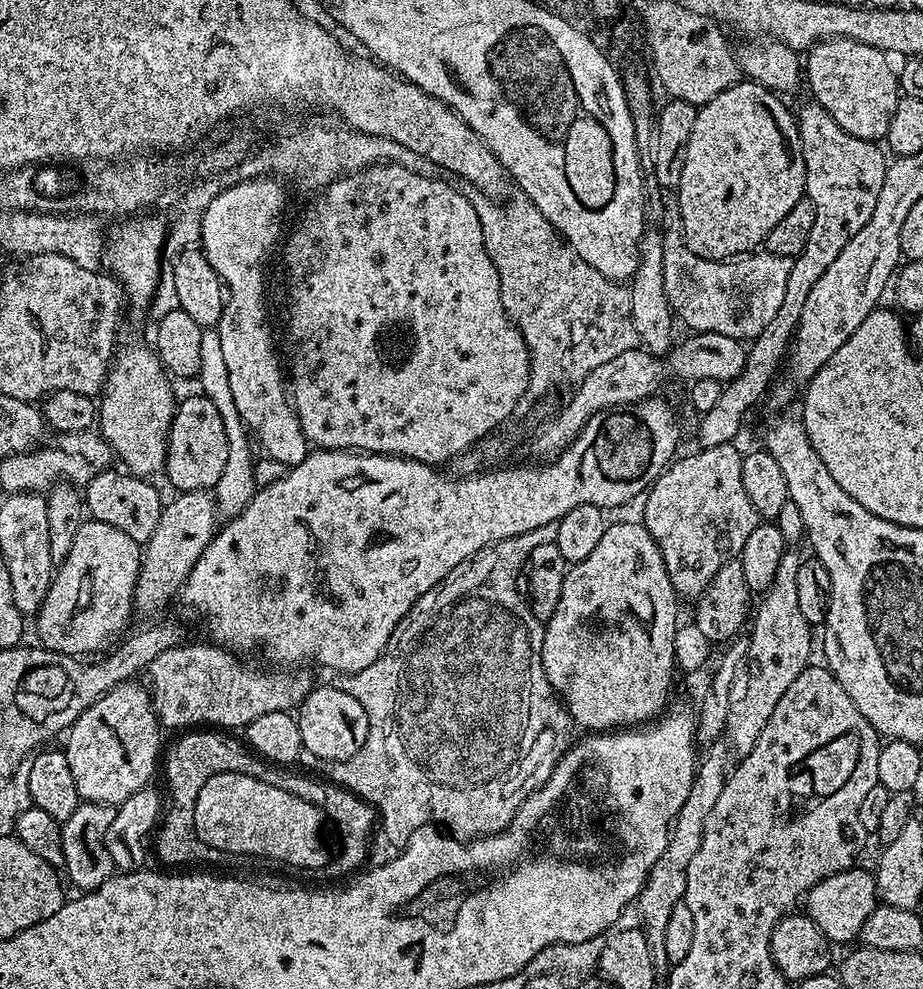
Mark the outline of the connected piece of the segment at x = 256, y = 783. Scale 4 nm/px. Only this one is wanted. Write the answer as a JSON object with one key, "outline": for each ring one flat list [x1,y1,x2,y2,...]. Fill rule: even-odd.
{"outline":[[214,774,202,786,194,806,197,836,221,854,237,852,240,856,265,856,296,868,323,869,330,860,320,831,326,826,321,805,306,802,290,790,278,790,270,782,246,774]]}

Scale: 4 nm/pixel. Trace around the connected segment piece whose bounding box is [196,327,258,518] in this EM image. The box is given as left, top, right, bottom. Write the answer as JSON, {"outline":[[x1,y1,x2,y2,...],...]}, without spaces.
{"outline":[[217,327,205,328,202,334,201,361,196,380,200,383,199,391,209,397,214,406,218,406,222,422,225,423,228,444,226,467,222,470,222,478,218,478,214,495,219,515,231,518,238,515,248,505,252,495,256,493,258,481,256,481,256,468,252,465,250,434,242,422,241,415,238,414,238,408,234,405,234,394,231,393,226,342,223,333]]}

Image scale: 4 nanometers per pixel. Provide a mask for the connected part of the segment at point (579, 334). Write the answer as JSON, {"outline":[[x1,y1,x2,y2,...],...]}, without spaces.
{"outline":[[476,194,471,197,478,222,482,222,482,238,490,262,498,270,502,306,519,328,528,347,530,378,527,395,544,396,559,384,571,385,583,380,584,375,602,362,610,362,622,350,637,347,636,331,632,325,632,301,623,283,606,279,594,266,582,258,558,235,555,228,523,194,516,194,505,204,496,204,493,197]]}

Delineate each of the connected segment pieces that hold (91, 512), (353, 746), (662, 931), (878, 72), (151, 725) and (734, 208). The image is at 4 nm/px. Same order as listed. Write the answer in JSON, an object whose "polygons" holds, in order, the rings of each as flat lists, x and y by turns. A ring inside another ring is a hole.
{"polygons":[[[124,470,116,471,98,474,83,489,87,515,98,522,106,522,106,526,115,526,117,530,122,530,122,534,130,534,136,544,143,546,150,534,154,534,164,509,160,492,152,485,151,479,133,476]],[[339,686,332,688,313,687,311,693,298,708,303,751,324,760,350,759,366,742,368,719,362,702,346,694]],[[727,743,709,744,705,752,708,753,705,756,703,753,696,765,696,777,690,788,690,794,686,796,682,810,678,810,672,823,666,850,662,850,662,856,658,858,658,862,654,862,640,895,634,901,634,908,640,911,641,922,639,921,639,923,642,925,646,942,650,944,650,958,657,970,669,967,666,958,666,921,670,918,674,906,681,904,686,894,686,870,690,870,690,858,694,858,698,846,702,846,706,818,710,818,710,810,714,810,714,806,718,802,718,794,722,794,722,786,728,780,730,771,730,763,728,764,730,749]],[[850,38,820,40,806,52,806,84,812,87,811,99,819,102,846,134,873,142,883,141,898,99,898,76,888,60,874,46]],[[130,679,114,686,114,690,110,690,105,696,98,698,98,702,91,704,72,723,66,733,68,761,70,770,74,773,74,784,78,786,81,801,118,806,126,798,130,798,130,794,149,787,151,780,148,779,158,772,158,761,162,756,162,748,160,752,162,725,159,716,156,715,153,693,143,683,142,685,136,683,140,682]],[[744,78,739,84,722,90,710,102,699,105,694,130,686,146,682,182,674,196,680,203,680,228,684,245,707,260,727,261,740,258,751,248,760,248,764,239,778,226,783,216,804,196,806,170,800,149,800,130,793,109,788,109,771,88]]]}

